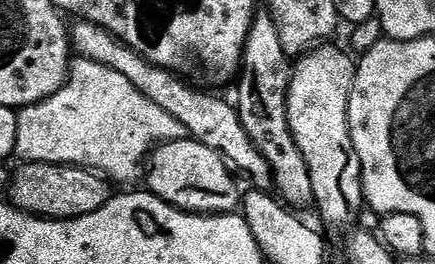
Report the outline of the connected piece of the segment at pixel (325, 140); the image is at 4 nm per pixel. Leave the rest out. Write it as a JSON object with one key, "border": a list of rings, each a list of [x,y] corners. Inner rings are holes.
{"border":[[[320,45],[306,55],[298,56],[291,69],[287,90],[287,116],[289,129],[297,141],[297,149],[305,157],[305,165],[309,165],[314,206],[319,207],[320,217],[331,227],[350,228],[355,214],[365,207],[363,170],[353,149],[347,120],[349,93],[351,83],[355,80],[356,64],[345,52],[331,46],[335,45]]]}

